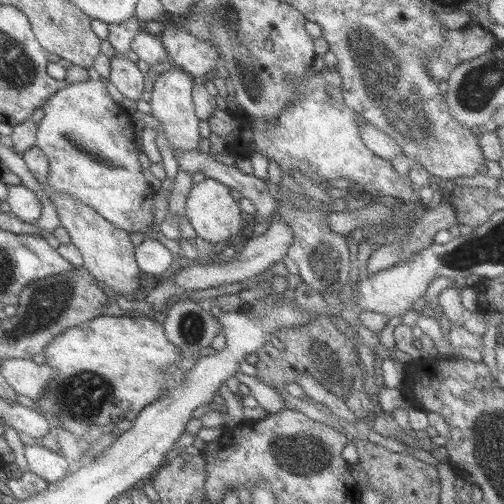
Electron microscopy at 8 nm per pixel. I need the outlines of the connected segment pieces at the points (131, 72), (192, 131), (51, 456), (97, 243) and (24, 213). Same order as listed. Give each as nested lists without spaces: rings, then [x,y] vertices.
[[[114,56],[108,79],[126,100],[140,100],[144,92],[145,74],[126,56]]]
[[[178,68],[167,70],[153,81],[152,96],[149,102],[150,114],[155,116],[163,126],[165,137],[172,150],[191,151],[197,148],[201,140],[198,131],[198,115],[192,102],[193,77]]]
[[[25,445],[24,456],[28,463],[28,471],[50,484],[66,477],[69,470],[70,464],[63,456],[42,445]]]
[[[30,147],[22,153],[22,156],[30,172],[40,184],[40,188],[43,189],[54,204],[58,220],[60,220],[60,227],[68,232],[71,244],[80,252],[84,269],[92,275],[94,281],[104,284],[114,294],[133,299],[134,294],[142,288],[140,283],[142,276],[140,275],[143,273],[140,272],[140,268],[138,268],[138,264],[134,260],[135,247],[128,232],[114,227],[114,224],[104,220],[92,208],[82,205],[80,201],[72,199],[68,195],[62,195],[62,193],[54,193],[50,189],[50,185],[48,185],[49,160],[41,148]]]
[[[23,185],[8,186],[8,191],[9,213],[25,224],[34,225],[42,213],[42,205],[34,192]]]

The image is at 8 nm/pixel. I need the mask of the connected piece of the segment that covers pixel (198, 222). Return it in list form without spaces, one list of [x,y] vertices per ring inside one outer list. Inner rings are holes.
[[[212,178],[194,183],[186,198],[184,217],[196,231],[196,237],[212,245],[225,242],[229,238],[238,237],[242,230],[242,212],[239,203],[230,194],[230,188]]]

